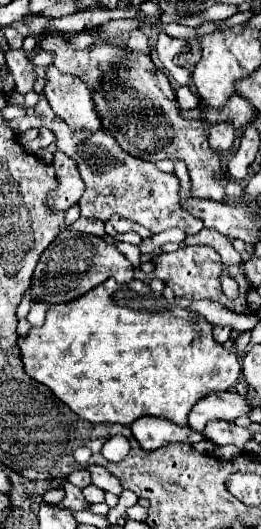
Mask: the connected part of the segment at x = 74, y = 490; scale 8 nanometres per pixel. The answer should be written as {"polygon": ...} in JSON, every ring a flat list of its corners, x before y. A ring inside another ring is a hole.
{"polygon":[[69,481,63,483,65,485,65,499,53,507,61,507,61,509,71,509,71,511,83,511,83,509,89,509,89,503,85,501,83,493,79,487,71,485]]}

